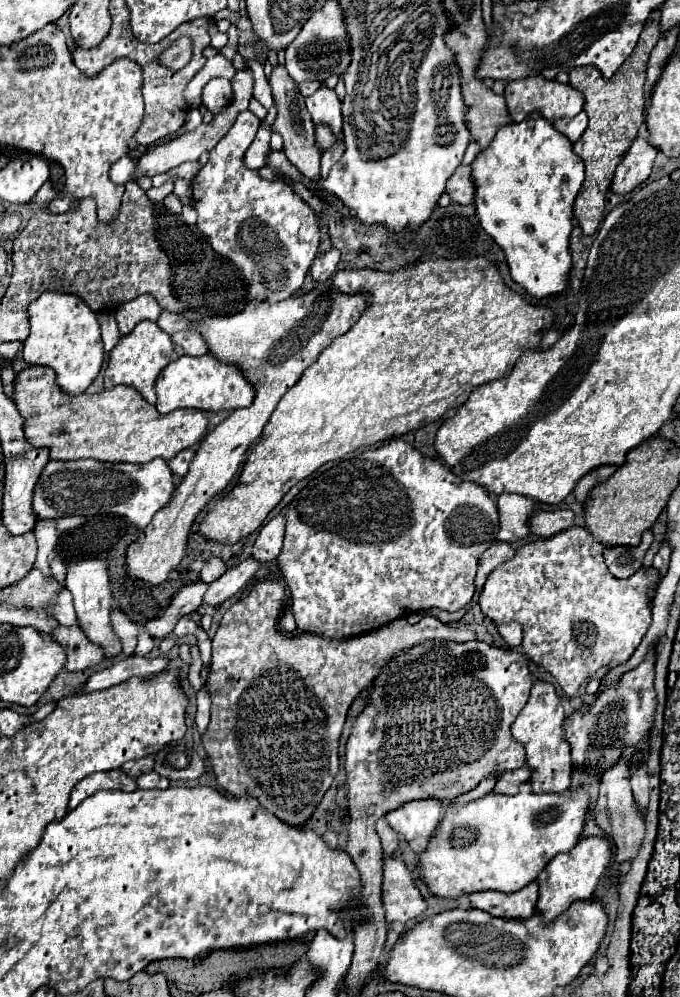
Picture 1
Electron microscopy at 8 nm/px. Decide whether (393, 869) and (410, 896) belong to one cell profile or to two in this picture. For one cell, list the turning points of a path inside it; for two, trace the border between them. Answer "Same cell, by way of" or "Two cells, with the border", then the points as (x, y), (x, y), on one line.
Same cell, by way of (404, 882)

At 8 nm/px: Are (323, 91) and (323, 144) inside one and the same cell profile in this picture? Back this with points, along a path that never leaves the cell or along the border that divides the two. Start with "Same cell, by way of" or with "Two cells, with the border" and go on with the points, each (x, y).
Two cells, with the border (314, 123), (327, 124), (327, 127), (330, 127), (333, 130), (333, 135), (340, 136)

